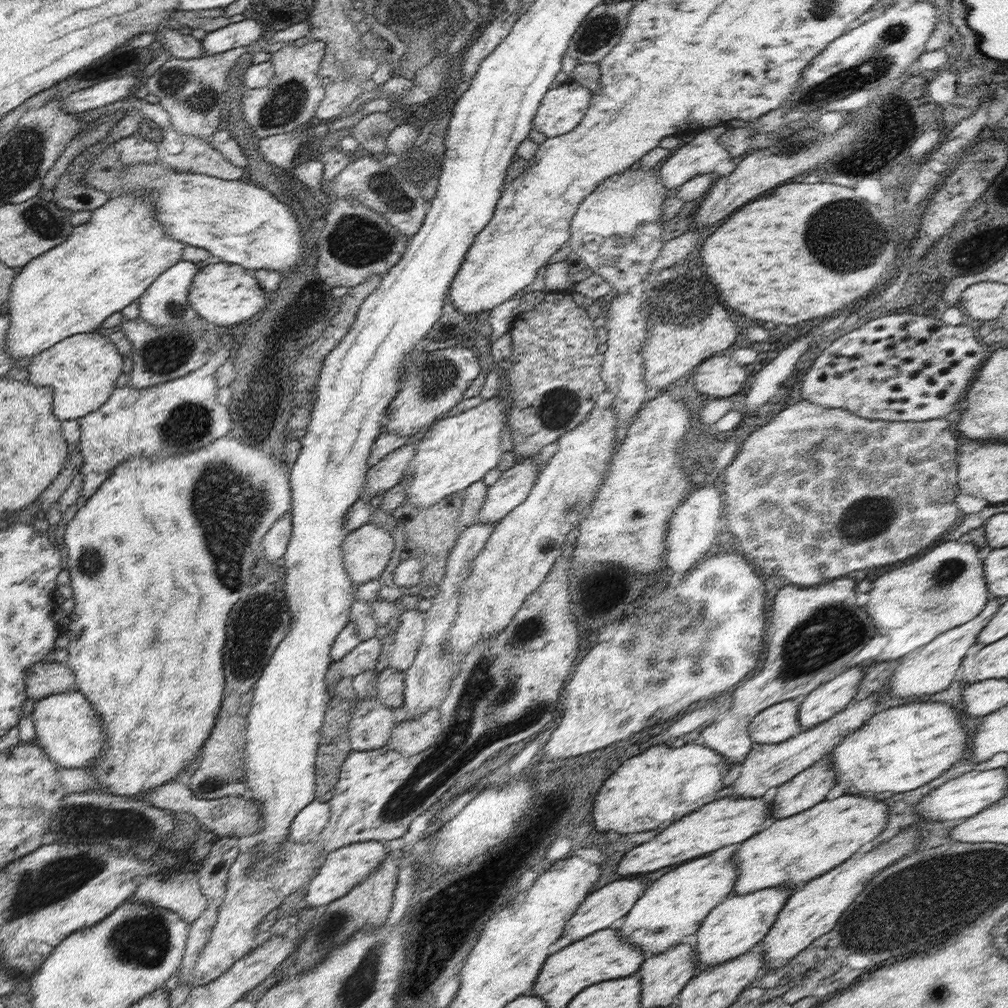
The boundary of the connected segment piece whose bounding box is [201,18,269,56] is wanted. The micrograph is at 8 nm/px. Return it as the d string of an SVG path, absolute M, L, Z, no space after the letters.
M253 18L244 19L236 23L228 23L227 26L209 32L201 40L203 54L210 56L249 46L262 39L266 29L269 29L266 24Z

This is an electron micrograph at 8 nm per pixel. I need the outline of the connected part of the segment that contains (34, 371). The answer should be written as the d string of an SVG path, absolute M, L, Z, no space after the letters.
M79 333L34 356L27 366L28 381L34 386L51 386L53 413L61 422L80 419L104 405L122 375L123 356L105 336Z

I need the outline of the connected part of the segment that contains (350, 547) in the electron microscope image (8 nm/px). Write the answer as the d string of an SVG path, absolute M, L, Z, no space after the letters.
M366 523L349 532L342 541L342 558L353 584L378 579L388 564L394 539L392 532L380 525Z

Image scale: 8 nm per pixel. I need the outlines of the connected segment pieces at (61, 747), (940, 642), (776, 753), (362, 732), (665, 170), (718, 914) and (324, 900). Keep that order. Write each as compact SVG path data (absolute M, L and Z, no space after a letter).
M68 689L60 694L42 697L36 701L31 716L35 742L44 749L54 764L64 768L88 767L101 755L107 737L103 731L102 721L78 689Z
M990 598L983 608L980 615L966 624L947 630L944 634L940 633L932 642L929 642L922 649L909 654L907 657L901 658L901 663L894 670L891 676L891 683L888 690L893 696L900 698L908 698L911 696L920 696L923 694L934 694L942 691L948 691L948 686L954 681L956 670L961 666L963 658L968 656L967 652L979 637L980 631L990 622L996 612L1001 607L997 599Z
M871 694L860 702L851 702L844 710L821 722L813 729L803 730L800 734L778 744L761 744L758 751L752 749L741 763L742 770L740 770L739 778L725 790L724 795L758 798L764 796L769 788L787 783L814 762L818 762L822 757L828 755L848 734L860 730L872 718L872 715L881 709L876 700L878 700L878 696Z
M377 696L362 699L362 701L358 701L358 704L357 708L351 713L349 720L349 739L351 740L351 747L357 751L368 751L386 746L391 739L391 734L396 724L396 722L394 722L394 708L386 706Z
M726 126L704 129L697 136L680 147L661 164L659 178L670 193L691 178L700 174L713 173L720 160L731 154L718 143L718 138L726 131Z
M772 887L760 889L743 895L732 895L715 906L710 914L702 921L696 932L696 946L694 947L697 968L721 965L733 958L746 954L770 932L776 922L778 913L783 909L790 895L795 892L792 887Z
M380 841L354 842L353 844L338 848L327 854L317 873L308 883L307 893L303 904L310 907L326 906L334 900L346 896L355 885L358 885L372 875L378 869L387 856L391 854L393 845Z

